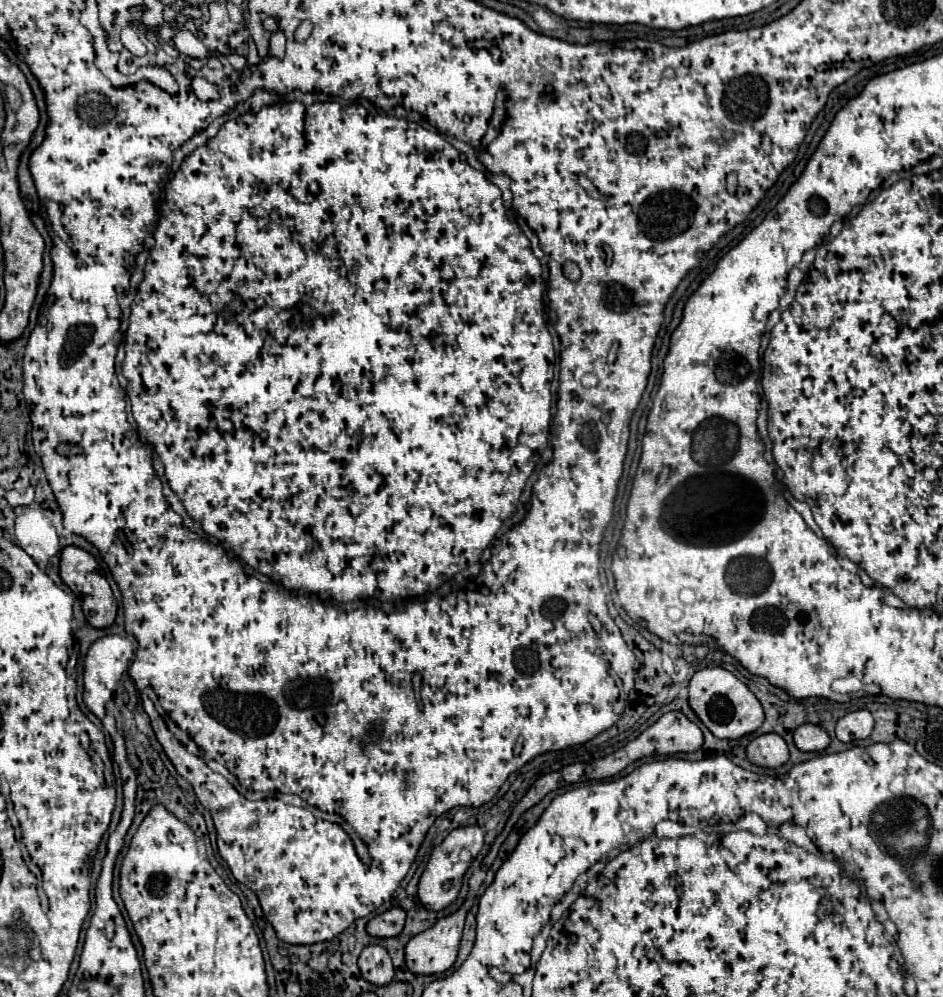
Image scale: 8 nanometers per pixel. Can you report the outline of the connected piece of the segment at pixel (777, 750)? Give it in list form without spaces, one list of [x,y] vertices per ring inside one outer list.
[[[761,734],[747,746],[747,758],[763,768],[779,768],[789,760],[789,750],[779,734]]]

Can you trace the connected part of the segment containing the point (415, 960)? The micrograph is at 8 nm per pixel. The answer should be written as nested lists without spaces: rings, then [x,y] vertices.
[[[465,900],[455,914],[441,918],[429,930],[409,940],[405,946],[405,964],[413,974],[441,974],[453,966],[465,916],[471,906],[473,902]]]

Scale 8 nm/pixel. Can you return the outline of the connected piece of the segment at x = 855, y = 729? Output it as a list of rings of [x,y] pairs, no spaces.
[[[855,710],[845,714],[837,722],[837,738],[841,742],[853,742],[853,740],[863,740],[871,734],[873,730],[873,714],[869,710]]]

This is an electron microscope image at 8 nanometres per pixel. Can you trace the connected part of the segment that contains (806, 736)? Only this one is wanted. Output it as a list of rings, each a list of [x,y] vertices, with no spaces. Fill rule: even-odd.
[[[801,724],[795,732],[793,732],[793,740],[795,746],[803,752],[821,752],[829,746],[829,734],[815,724]]]

